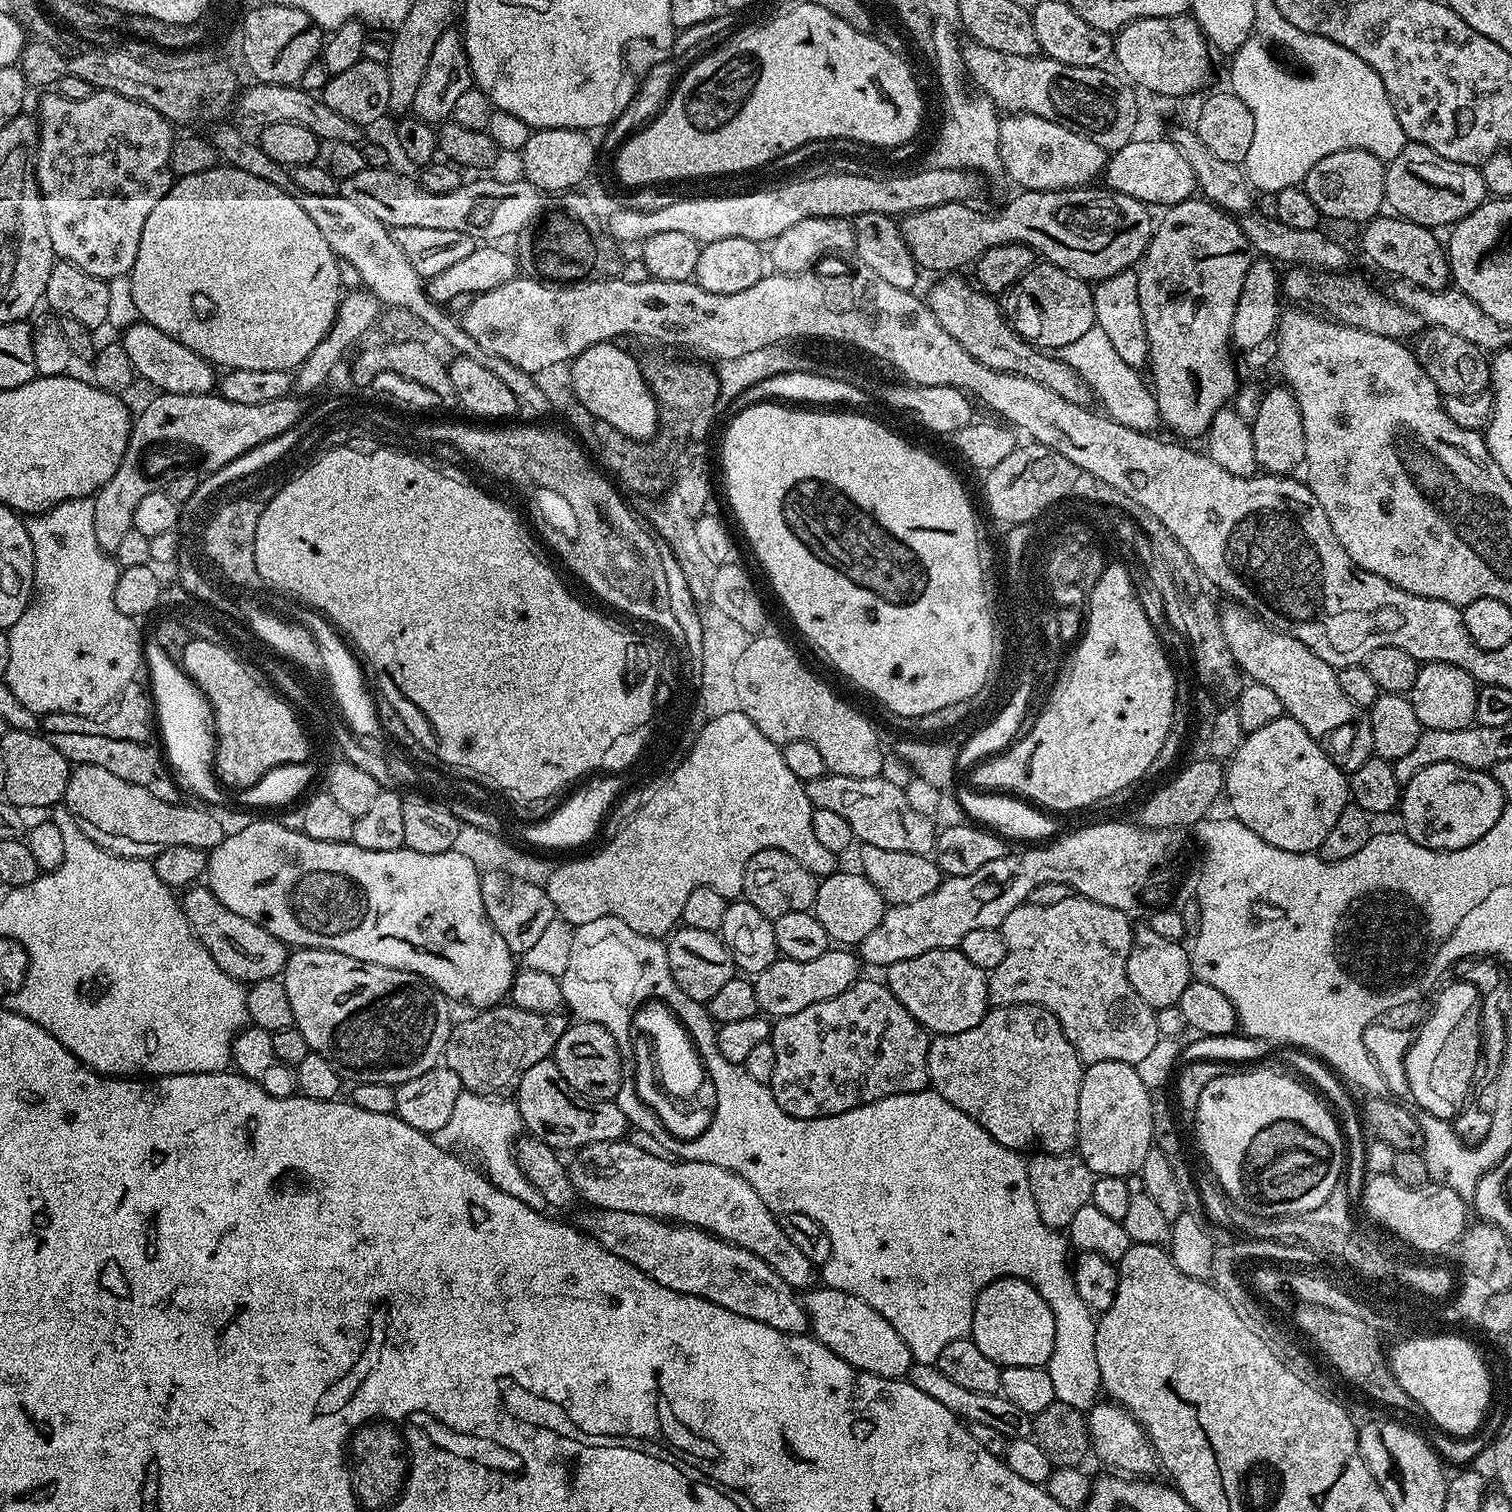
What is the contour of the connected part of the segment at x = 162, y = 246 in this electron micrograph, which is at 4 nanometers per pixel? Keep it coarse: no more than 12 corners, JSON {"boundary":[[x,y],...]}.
{"boundary":[[179,177],[139,319],[224,370],[295,370],[340,308],[293,193]]}

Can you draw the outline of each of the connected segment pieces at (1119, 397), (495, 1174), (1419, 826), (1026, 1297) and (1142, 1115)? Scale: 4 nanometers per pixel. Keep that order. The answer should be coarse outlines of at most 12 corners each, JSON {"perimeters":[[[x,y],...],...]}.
{"perimeters":[[[1086,330],[1062,358],[1092,387],[1111,420],[1149,434],[1161,427],[1141,369],[1106,330]],[[462,1090],[441,1146],[473,1152],[491,1184],[544,1212],[514,1149],[515,1099]],[[1434,762],[1403,785],[1418,846],[1478,842],[1505,803],[1487,771]],[[1002,1276],[976,1296],[970,1338],[994,1363],[1045,1367],[1054,1314]],[[1094,1062],[1078,1094],[1093,1177],[1137,1175],[1154,1147],[1152,1092]]]}

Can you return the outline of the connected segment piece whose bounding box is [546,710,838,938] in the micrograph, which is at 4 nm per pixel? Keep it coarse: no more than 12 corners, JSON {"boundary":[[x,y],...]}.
{"boundary":[[744,712],[711,717],[557,917],[664,938],[782,850],[817,878],[805,781]]}

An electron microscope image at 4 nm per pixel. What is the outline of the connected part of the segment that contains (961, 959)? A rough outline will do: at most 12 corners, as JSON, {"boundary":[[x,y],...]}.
{"boundary":[[959,948],[894,962],[894,998],[932,1034],[990,1007],[985,969]]}

